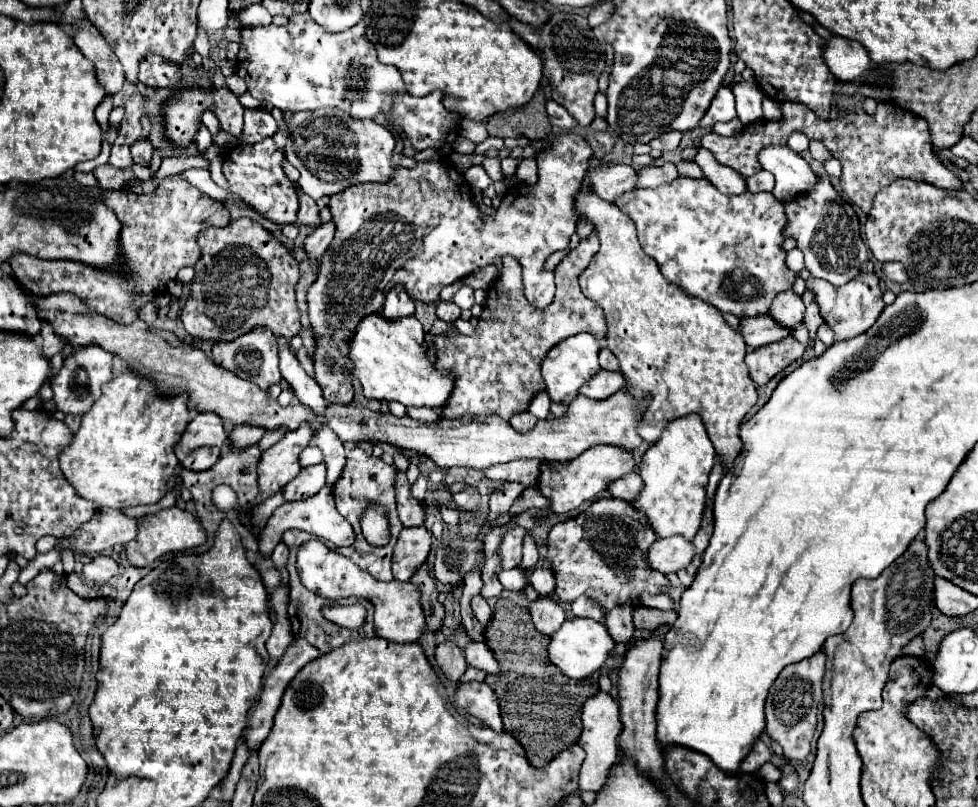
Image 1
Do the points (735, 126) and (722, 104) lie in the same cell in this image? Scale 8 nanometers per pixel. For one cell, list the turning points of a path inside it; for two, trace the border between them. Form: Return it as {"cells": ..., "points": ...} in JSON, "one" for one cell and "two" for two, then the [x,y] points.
{"cells":"two","points":[[710,130],[715,124],[719,122],[730,122],[738,117]]}

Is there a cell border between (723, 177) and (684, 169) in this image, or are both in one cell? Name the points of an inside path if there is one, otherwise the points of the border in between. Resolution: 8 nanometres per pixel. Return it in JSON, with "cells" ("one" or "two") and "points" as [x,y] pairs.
{"cells":"two","points":[[693,158],[701,167],[704,177]]}

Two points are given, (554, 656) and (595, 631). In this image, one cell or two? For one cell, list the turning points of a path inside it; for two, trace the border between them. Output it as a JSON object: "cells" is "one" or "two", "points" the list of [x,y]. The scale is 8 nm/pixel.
{"cells":"one","points":[[574,642]]}

